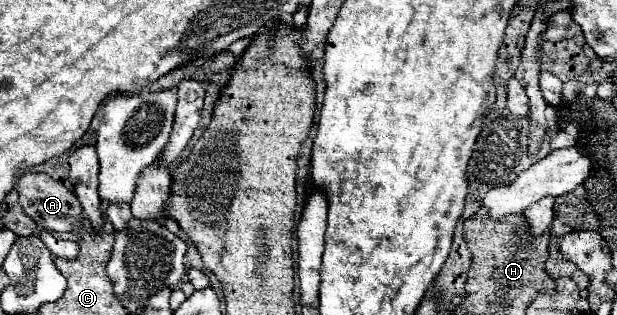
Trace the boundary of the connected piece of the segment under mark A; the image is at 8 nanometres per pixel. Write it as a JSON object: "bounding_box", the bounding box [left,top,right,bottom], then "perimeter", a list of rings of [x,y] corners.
{"bounding_box":[17,172,85,232],"perimeter":[[[27,172],[27,174],[23,174],[19,178],[19,182],[17,182],[17,192],[19,192],[19,204],[23,206],[27,216],[31,220],[35,220],[39,226],[43,226],[45,230],[73,232],[80,222],[85,220],[83,206],[79,204],[77,196],[71,190],[67,190],[61,182],[53,180],[49,174],[43,174],[43,172]]]}

